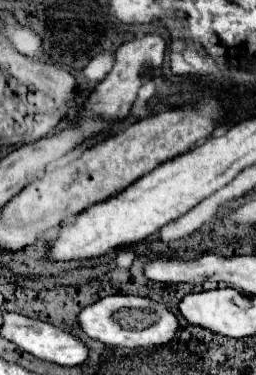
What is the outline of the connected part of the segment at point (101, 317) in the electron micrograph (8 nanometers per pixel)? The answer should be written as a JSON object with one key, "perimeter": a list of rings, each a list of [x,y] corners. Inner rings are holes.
{"perimeter":[[[110,295],[94,305],[88,305],[78,315],[80,327],[92,339],[100,339],[104,345],[128,347],[128,349],[154,349],[168,345],[176,339],[180,323],[178,317],[164,305],[148,297],[138,295]]]}

